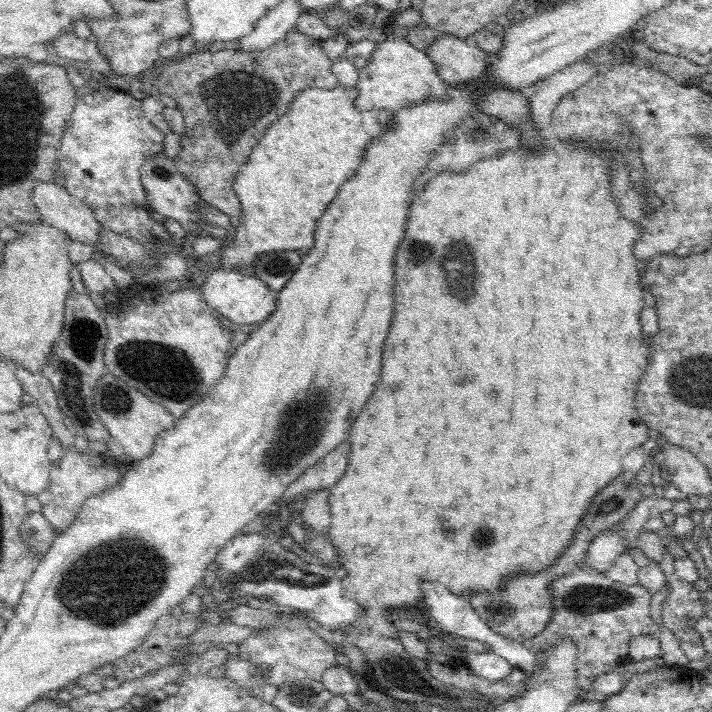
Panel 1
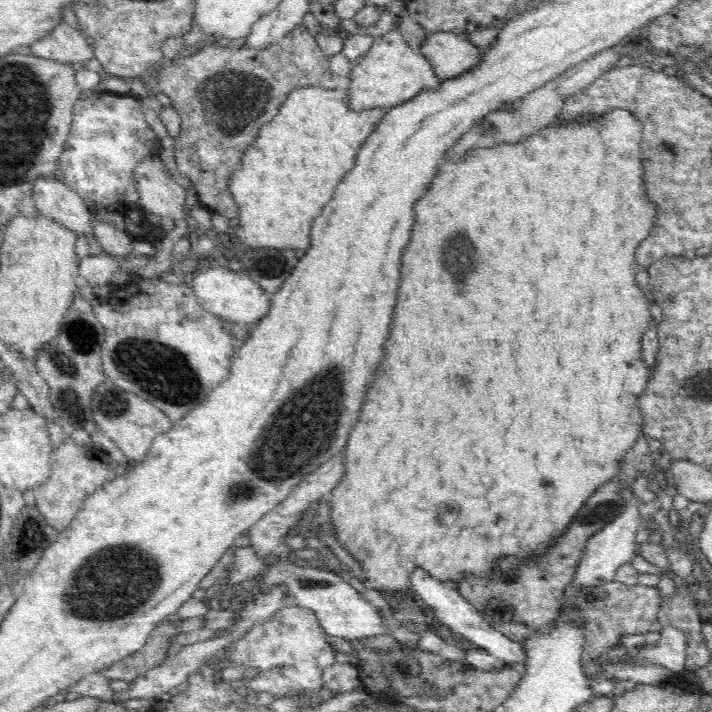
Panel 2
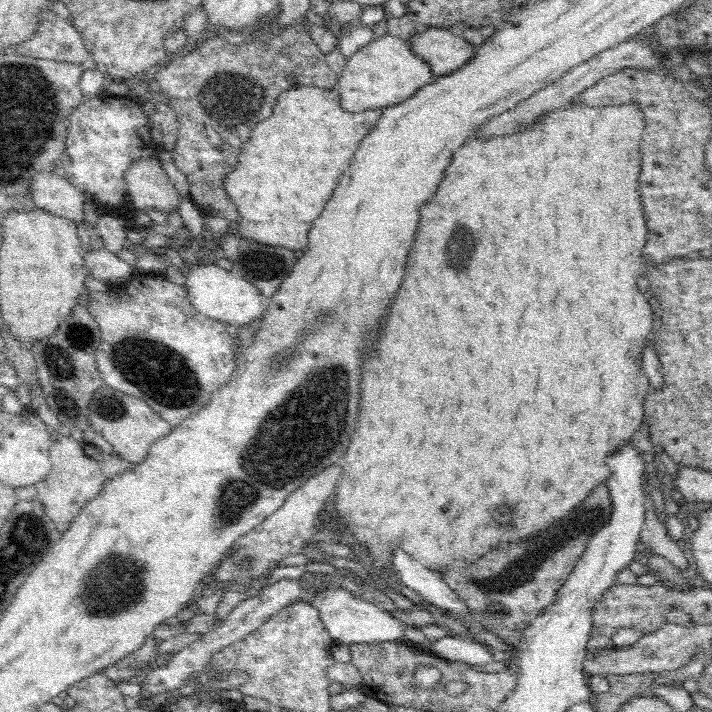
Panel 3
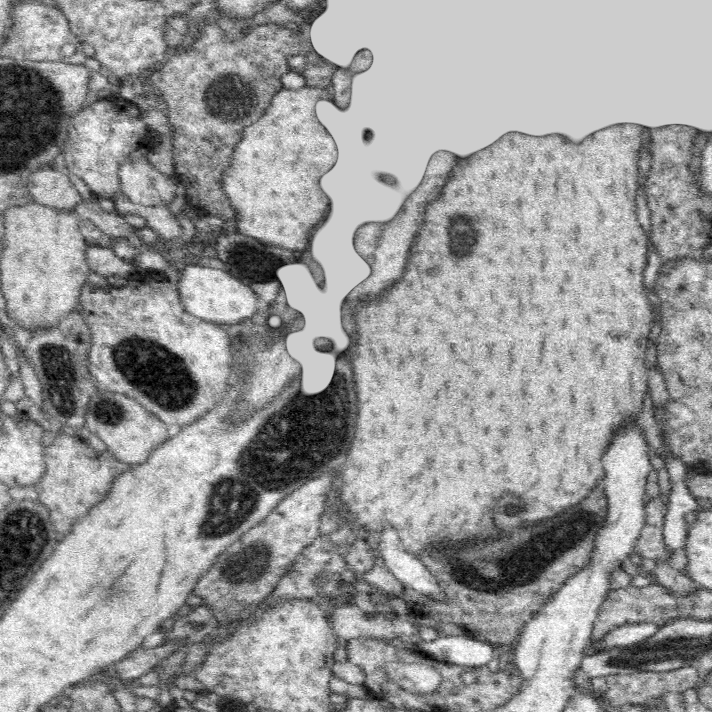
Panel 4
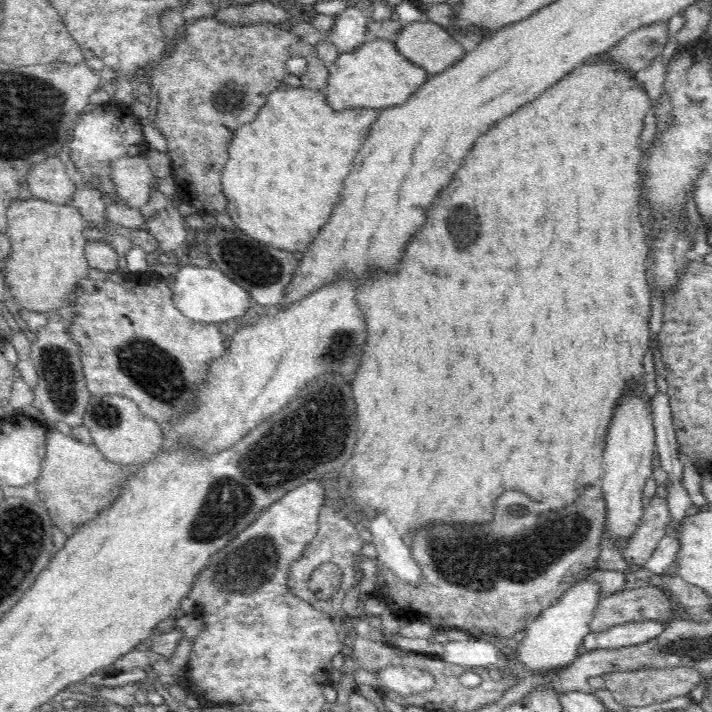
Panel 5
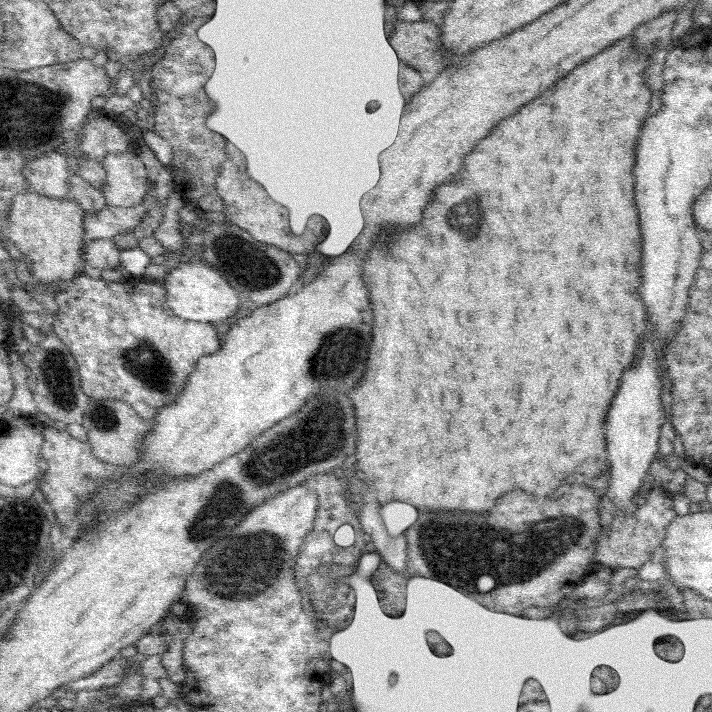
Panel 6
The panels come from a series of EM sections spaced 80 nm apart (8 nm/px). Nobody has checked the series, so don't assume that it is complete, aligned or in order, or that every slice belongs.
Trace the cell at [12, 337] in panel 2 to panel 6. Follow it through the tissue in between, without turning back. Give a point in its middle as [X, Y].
[50, 231]

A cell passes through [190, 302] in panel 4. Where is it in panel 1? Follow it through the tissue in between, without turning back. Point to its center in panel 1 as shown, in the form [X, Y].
[245, 300]

